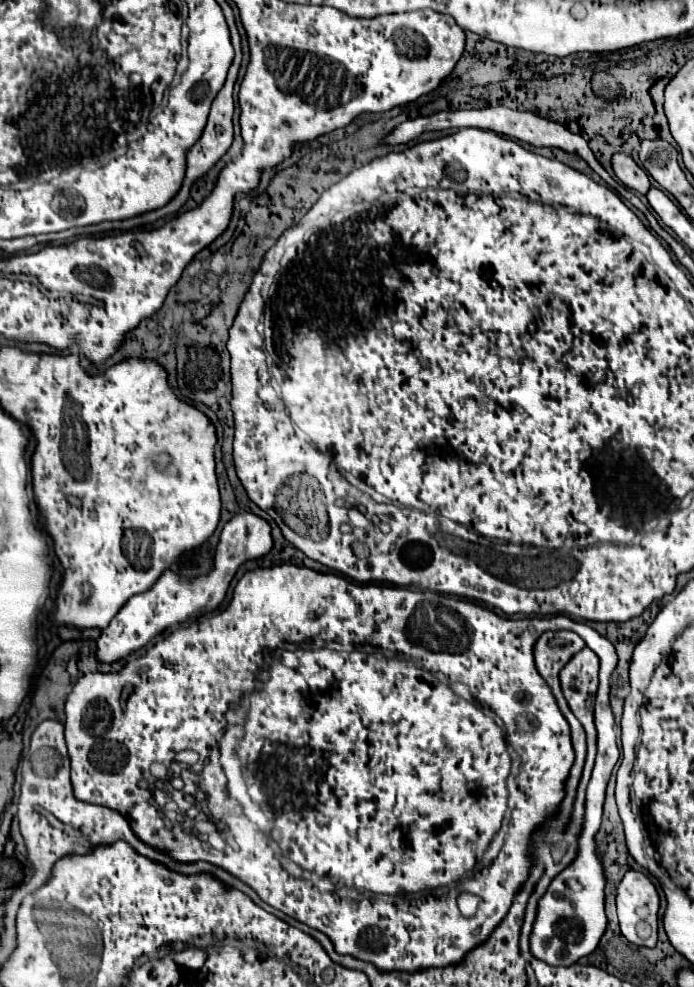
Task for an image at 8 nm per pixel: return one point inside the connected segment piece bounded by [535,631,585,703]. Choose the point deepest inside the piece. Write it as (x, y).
(553, 649)

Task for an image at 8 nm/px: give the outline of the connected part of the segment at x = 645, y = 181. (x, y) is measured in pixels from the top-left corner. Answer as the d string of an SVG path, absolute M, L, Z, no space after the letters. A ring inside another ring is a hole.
M615 153L613 155L613 171L619 177L619 181L625 183L631 191L637 191L637 193L645 195L651 187L649 175L631 159L631 155Z

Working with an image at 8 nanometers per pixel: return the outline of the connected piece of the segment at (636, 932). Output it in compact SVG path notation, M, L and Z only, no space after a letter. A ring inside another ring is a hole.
M629 869L617 887L617 915L619 915L621 933L625 935L625 939L635 945L655 947L655 943L657 943L657 911L659 911L659 893L657 893L653 881L649 879L647 873Z

